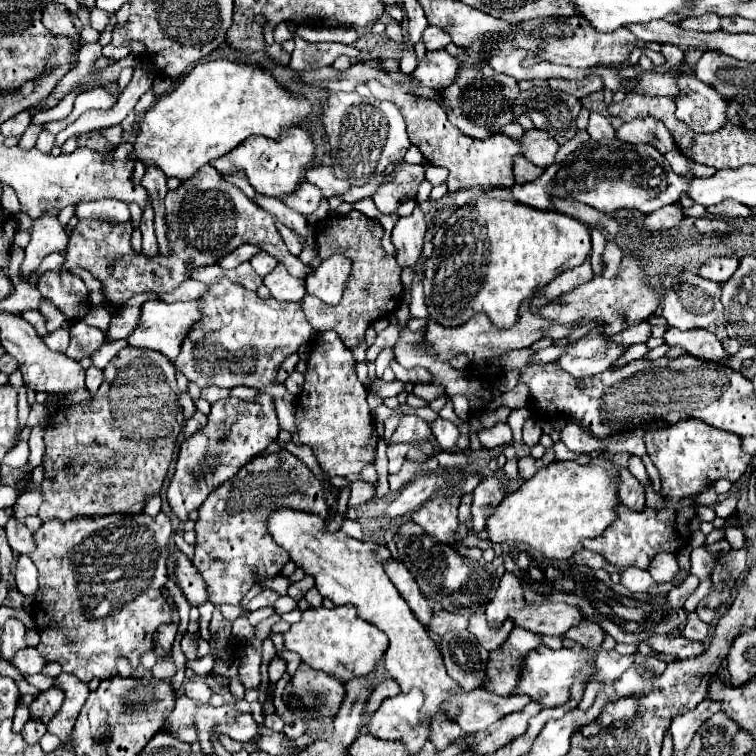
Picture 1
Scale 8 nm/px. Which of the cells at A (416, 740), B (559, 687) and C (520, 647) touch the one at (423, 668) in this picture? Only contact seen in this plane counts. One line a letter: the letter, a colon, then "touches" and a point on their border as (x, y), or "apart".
A: touches (422, 704)
B: touches (523, 694)
C: touches (492, 692)

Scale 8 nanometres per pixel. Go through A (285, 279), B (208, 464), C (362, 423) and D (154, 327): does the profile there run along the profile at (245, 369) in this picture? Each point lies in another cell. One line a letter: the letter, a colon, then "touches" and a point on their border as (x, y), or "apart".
A: touches (285, 300)
B: touches (274, 407)
C: touches (294, 422)
D: touches (189, 329)

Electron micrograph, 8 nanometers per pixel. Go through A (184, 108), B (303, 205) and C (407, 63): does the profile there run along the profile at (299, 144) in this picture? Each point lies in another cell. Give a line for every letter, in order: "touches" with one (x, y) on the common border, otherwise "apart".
A: touches (253, 135)
B: touches (294, 190)
C: apart

